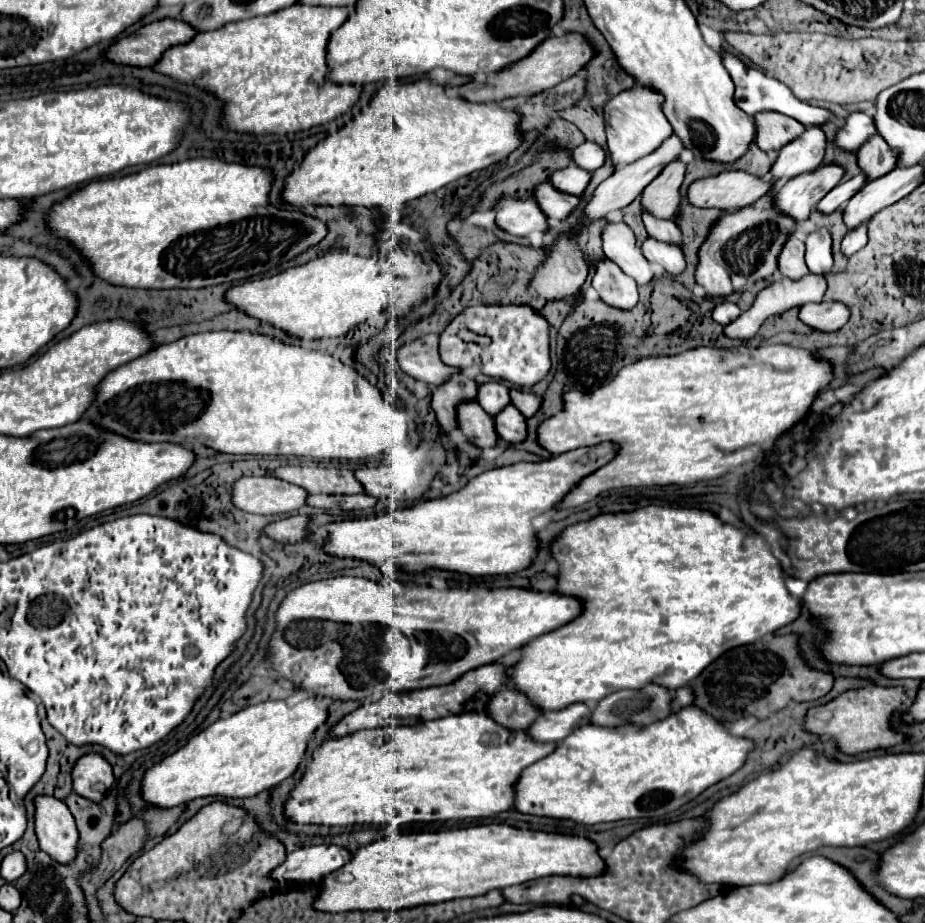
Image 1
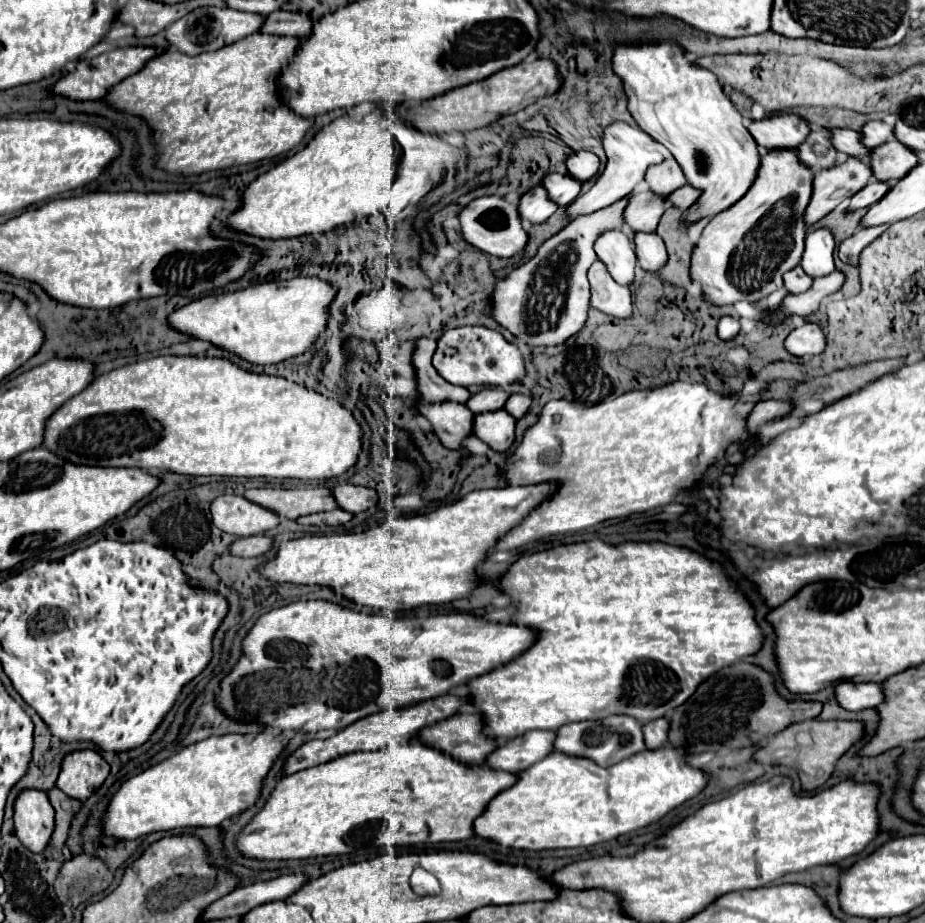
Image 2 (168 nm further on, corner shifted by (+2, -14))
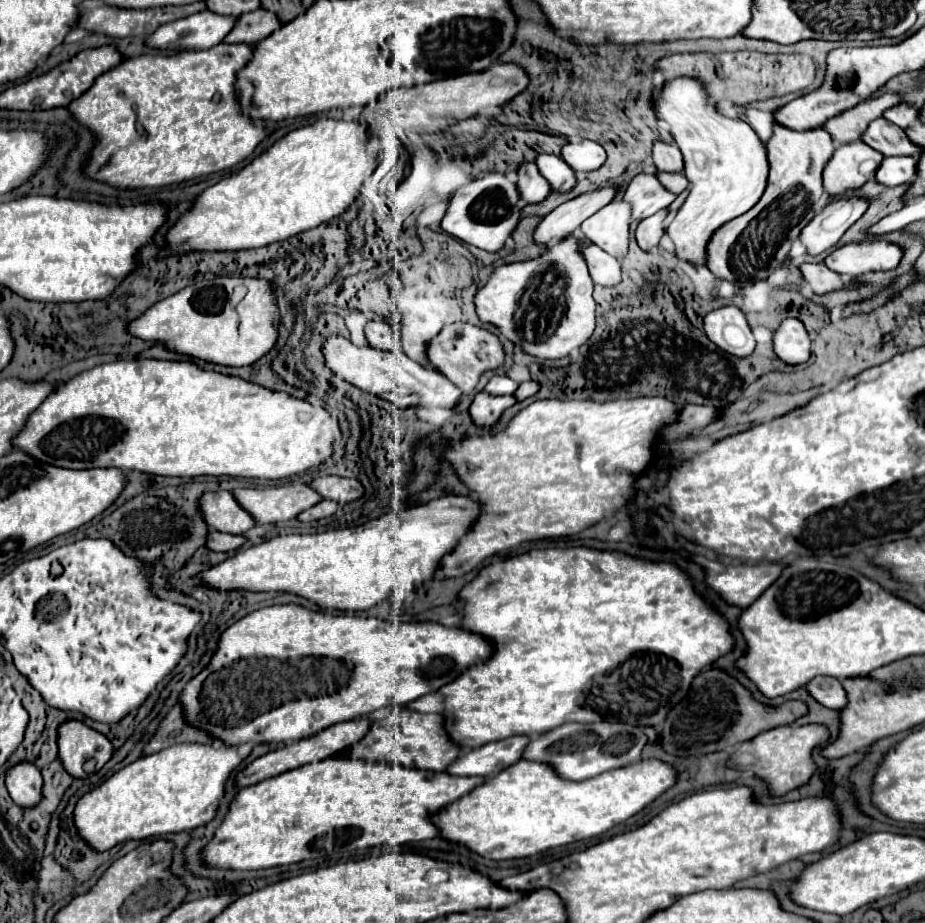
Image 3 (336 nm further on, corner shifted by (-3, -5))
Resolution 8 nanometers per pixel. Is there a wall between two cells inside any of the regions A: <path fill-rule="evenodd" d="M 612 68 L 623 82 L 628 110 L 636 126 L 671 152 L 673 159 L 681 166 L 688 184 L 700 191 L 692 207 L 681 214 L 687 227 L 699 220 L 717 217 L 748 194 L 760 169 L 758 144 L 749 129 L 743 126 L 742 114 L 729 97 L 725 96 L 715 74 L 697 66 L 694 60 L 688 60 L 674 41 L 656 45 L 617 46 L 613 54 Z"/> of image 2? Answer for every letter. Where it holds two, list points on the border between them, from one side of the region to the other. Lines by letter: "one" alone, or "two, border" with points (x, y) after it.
A: one

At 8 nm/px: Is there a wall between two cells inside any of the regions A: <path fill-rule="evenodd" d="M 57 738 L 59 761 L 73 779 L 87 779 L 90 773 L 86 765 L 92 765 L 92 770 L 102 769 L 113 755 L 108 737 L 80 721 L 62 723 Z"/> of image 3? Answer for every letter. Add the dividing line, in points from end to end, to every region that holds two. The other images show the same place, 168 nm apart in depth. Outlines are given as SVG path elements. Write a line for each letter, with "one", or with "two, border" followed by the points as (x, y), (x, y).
A: one

